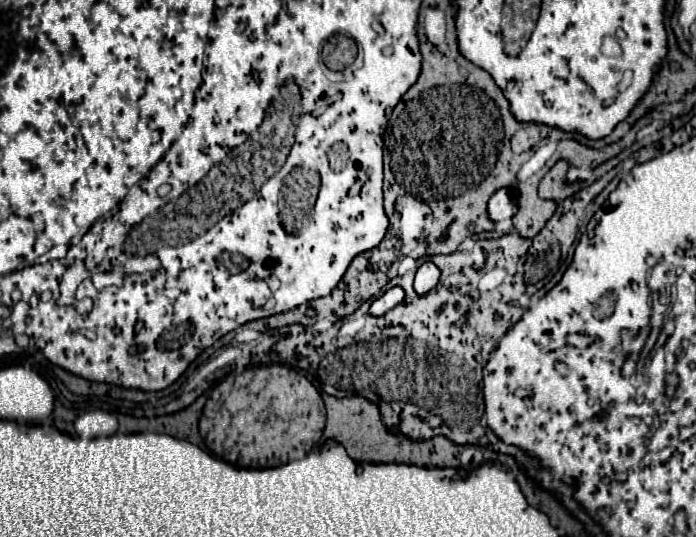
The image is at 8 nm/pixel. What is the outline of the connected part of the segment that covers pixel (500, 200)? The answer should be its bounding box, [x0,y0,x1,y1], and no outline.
[488,188,518,222]

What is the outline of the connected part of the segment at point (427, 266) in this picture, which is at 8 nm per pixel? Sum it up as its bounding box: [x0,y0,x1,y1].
[414,260,440,294]

